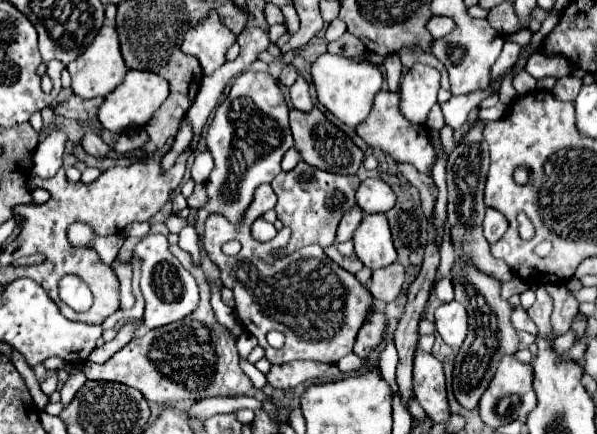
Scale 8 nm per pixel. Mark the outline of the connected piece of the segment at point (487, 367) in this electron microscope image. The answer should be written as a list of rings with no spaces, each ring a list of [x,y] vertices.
[[[458,259],[452,271],[454,271],[452,283],[456,291],[456,301],[466,305],[468,311],[468,337],[454,359],[452,389],[462,407],[476,409],[478,399],[482,397],[484,389],[494,377],[494,371],[502,355],[514,355],[520,349],[520,341],[514,327],[510,325],[510,303],[500,299],[500,283],[490,275],[478,271],[474,265],[462,263]]]

